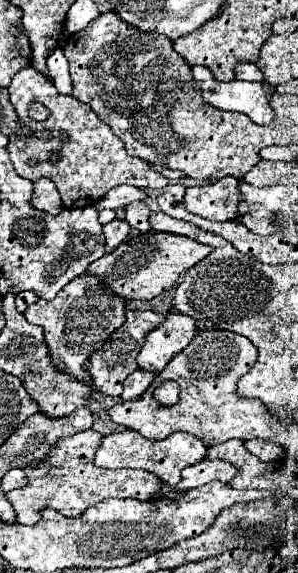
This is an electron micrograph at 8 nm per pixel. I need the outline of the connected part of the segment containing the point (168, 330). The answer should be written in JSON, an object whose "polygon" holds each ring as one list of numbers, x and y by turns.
{"polygon":[[175,312,165,314,165,322,145,336,145,344,141,346,141,352,137,356,139,368,151,372,163,370,163,366,189,344,195,332,197,328,193,318]]}

